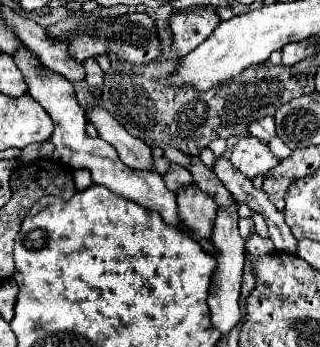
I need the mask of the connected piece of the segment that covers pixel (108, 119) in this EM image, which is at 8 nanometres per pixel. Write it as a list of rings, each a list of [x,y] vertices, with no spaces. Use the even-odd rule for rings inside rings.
[[[93,106],[87,112],[87,122],[91,122],[97,128],[101,140],[105,140],[117,150],[123,164],[135,170],[153,170],[149,146],[143,140],[131,136],[109,112],[103,112],[103,108]]]

